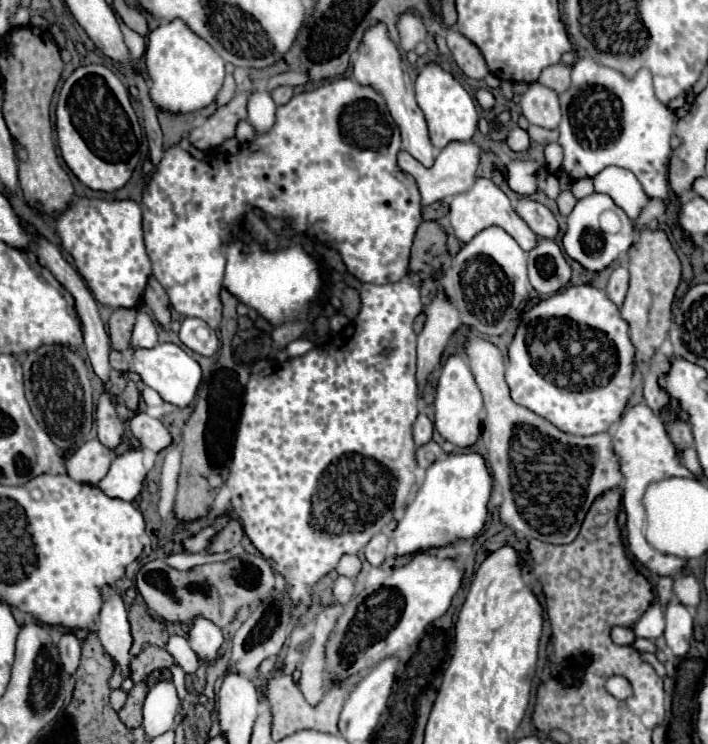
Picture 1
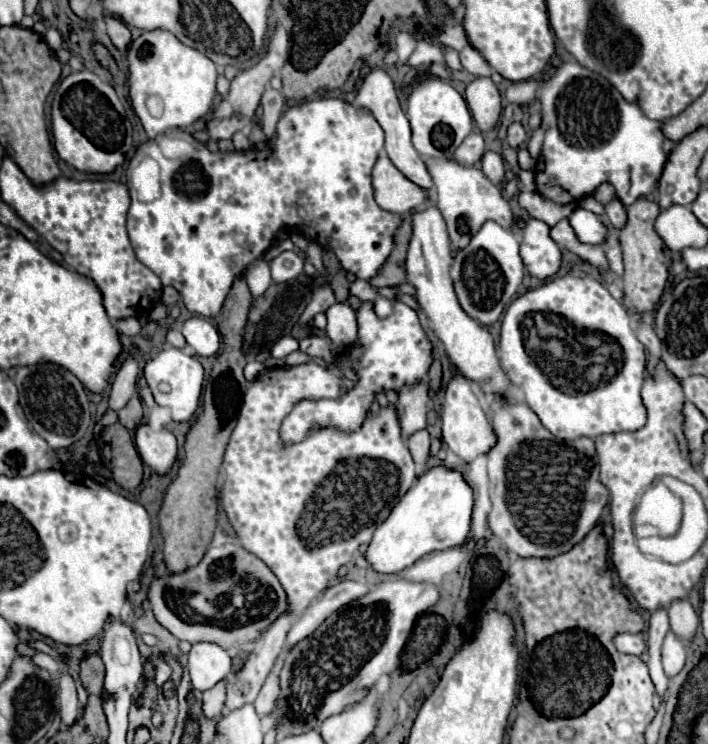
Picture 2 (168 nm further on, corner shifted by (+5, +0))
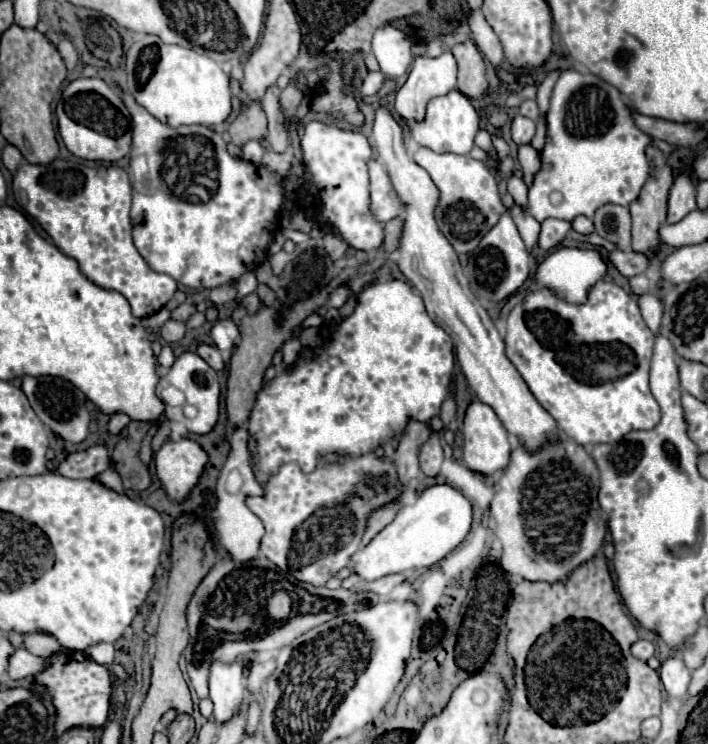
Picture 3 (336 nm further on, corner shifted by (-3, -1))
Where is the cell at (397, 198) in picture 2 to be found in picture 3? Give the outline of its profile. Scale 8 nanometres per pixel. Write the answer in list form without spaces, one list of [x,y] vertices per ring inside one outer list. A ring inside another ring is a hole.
[[[370,160],[368,172],[370,172],[370,210],[372,210],[372,216],[378,222],[388,222],[402,212],[402,204],[396,198],[396,192],[392,190],[392,184],[390,184],[390,178],[388,178],[386,170],[380,166],[380,162]]]

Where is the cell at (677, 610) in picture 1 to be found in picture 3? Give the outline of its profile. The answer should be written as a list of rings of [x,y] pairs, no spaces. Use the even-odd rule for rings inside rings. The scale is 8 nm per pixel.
[[[670,656],[666,662],[662,662],[662,666],[658,670],[658,676],[660,676],[668,696],[682,698],[688,692],[688,684],[690,684],[692,674],[684,666],[680,656]]]

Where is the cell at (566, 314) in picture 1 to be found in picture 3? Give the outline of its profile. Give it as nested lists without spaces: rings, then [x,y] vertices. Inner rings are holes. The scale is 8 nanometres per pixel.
[[[600,280],[596,282],[596,286],[590,290],[588,294],[588,302],[586,304],[568,304],[568,302],[562,302],[558,300],[550,290],[546,288],[538,288],[534,292],[530,292],[520,304],[516,304],[512,308],[512,312],[508,314],[508,320],[506,320],[506,356],[508,360],[516,366],[516,370],[520,372],[520,376],[524,378],[524,382],[528,384],[530,392],[534,394],[534,398],[540,402],[540,406],[552,414],[552,418],[558,422],[558,428],[568,436],[572,438],[576,444],[580,446],[592,446],[592,444],[612,444],[612,442],[618,442],[624,434],[632,432],[632,430],[650,430],[654,428],[658,422],[660,422],[660,406],[658,402],[654,400],[652,392],[650,392],[650,386],[648,386],[648,370],[650,370],[650,358],[652,358],[652,346],[654,346],[654,334],[652,330],[644,324],[642,316],[640,316],[640,310],[634,302],[634,298],[624,292],[618,284],[610,282],[610,280]],[[606,360],[620,360],[618,362],[610,362],[612,370],[616,372],[614,378],[604,378],[604,370],[608,366]]]

